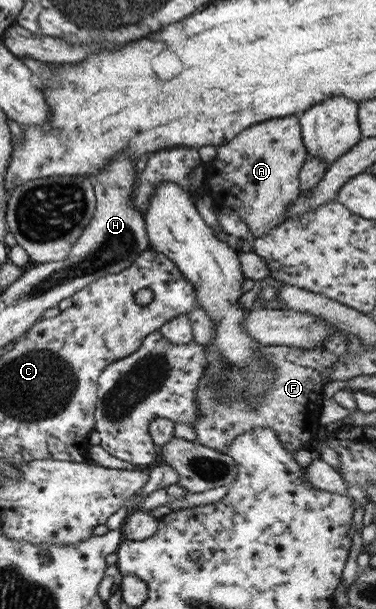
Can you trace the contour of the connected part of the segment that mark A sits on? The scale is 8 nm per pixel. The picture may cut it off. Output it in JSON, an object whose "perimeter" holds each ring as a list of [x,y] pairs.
{"perimeter":[[[298,116],[277,117],[251,125],[231,141],[215,147],[215,152],[211,160],[213,173],[206,179],[214,208],[233,211],[247,225],[253,237],[267,235],[273,227],[285,220],[287,211],[298,197],[299,170],[308,157],[301,140]]]}

